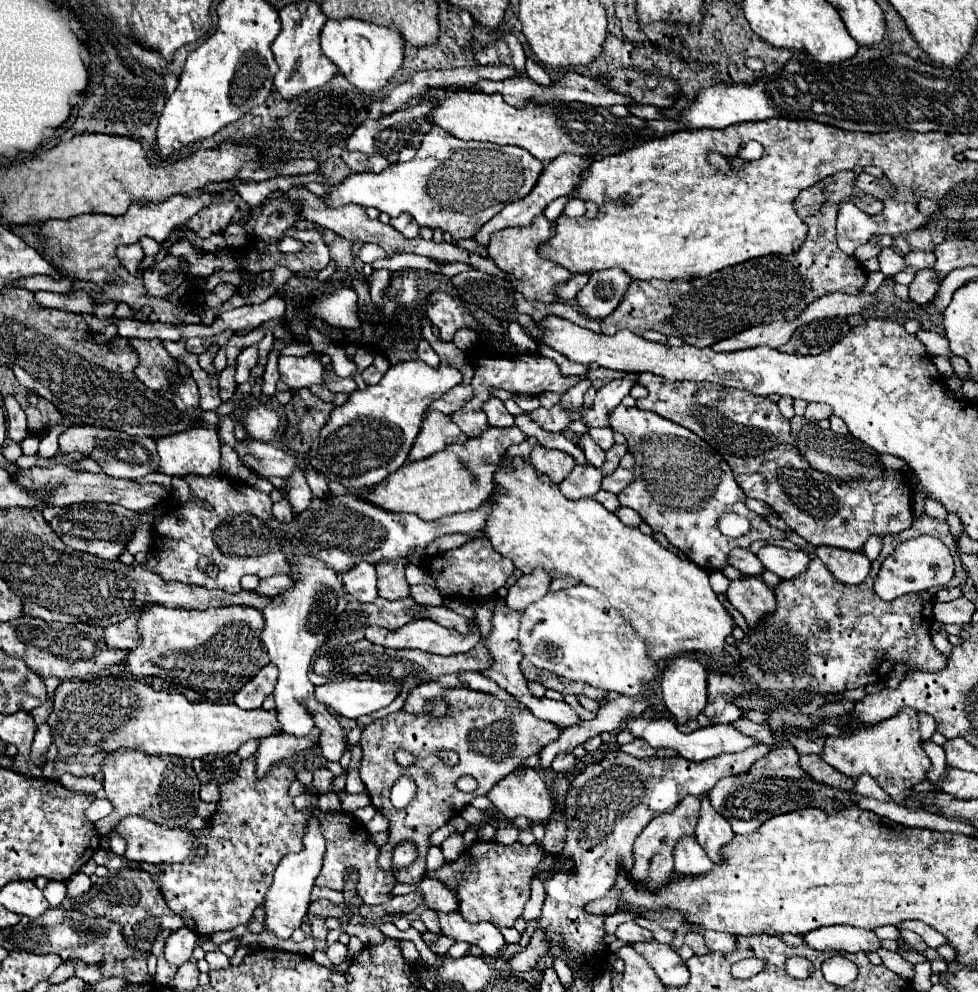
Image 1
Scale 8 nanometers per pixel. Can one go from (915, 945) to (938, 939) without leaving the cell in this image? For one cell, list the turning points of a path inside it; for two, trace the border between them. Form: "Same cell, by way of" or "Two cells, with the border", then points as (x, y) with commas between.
Two cells, with the border (900, 930), (914, 931), (914, 933), (922, 937), (924, 943), (929, 948)

